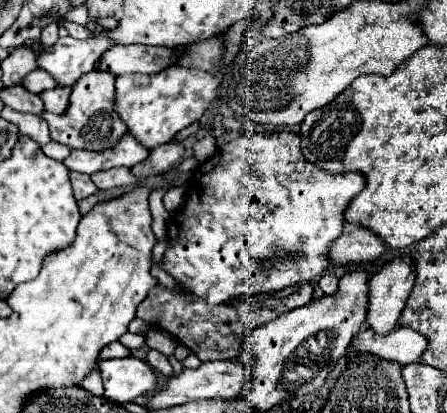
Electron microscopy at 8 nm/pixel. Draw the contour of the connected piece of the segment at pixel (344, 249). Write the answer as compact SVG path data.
M346 223L342 235L332 243L328 251L328 259L334 265L344 263L360 263L360 261L374 261L386 251L386 243L374 235L374 231Z

